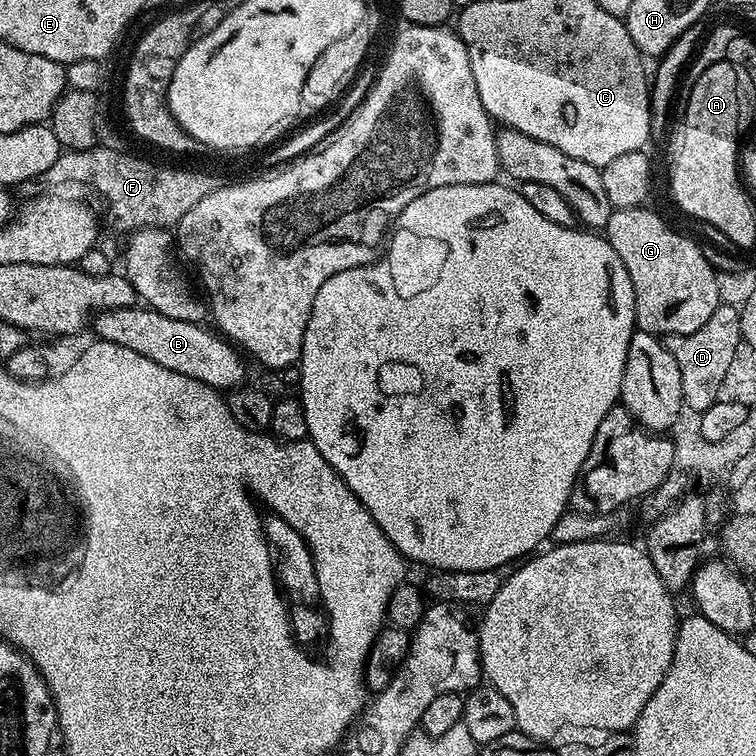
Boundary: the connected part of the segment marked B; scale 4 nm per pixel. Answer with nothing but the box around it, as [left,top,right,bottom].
[94,306,245,390]

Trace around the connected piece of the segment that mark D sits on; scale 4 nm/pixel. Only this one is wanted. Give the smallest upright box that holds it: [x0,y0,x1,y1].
[663,302,742,414]

